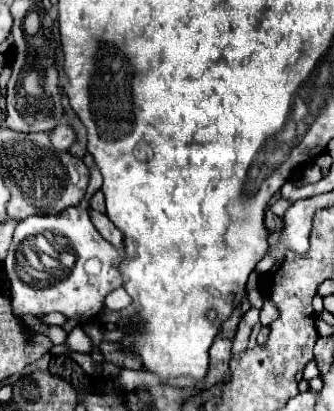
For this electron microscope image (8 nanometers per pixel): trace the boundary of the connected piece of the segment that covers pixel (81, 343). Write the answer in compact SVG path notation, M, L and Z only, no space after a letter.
M81 325L73 327L73 331L67 333L63 345L67 345L67 349L71 349L75 353L87 353L89 355L93 351L93 341L91 341L91 337L87 335L87 331Z

